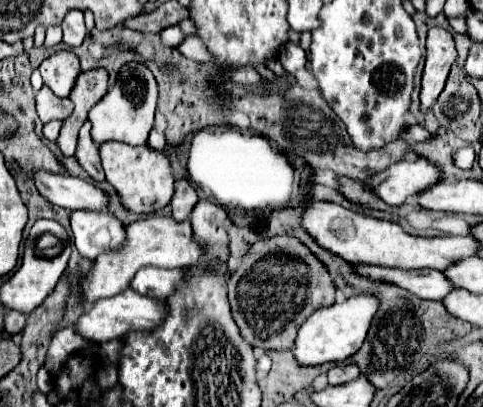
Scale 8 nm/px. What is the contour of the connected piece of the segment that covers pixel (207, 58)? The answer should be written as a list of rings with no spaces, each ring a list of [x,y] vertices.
[[[185,35],[185,41],[177,49],[187,59],[193,59],[197,63],[211,63],[211,55],[207,53],[205,45],[199,41],[197,35]]]

